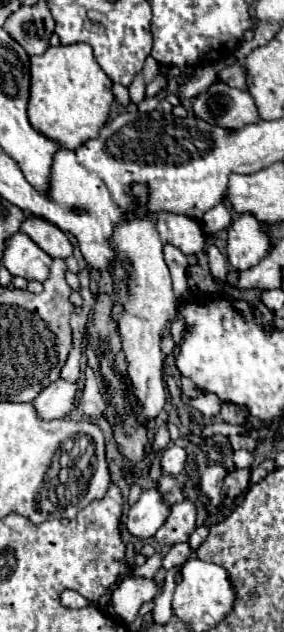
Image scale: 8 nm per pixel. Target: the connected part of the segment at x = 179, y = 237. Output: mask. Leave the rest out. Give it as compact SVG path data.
M173 212L157 214L157 230L163 244L173 244L183 254L197 254L205 248L205 232L199 220Z

